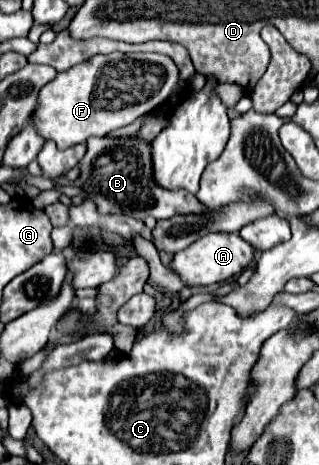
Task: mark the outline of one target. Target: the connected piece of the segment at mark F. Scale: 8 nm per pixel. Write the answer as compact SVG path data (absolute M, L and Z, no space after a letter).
M108 53L108 55L94 55L88 61L82 61L68 71L56 75L54 81L46 83L38 95L38 109L32 119L36 127L40 127L40 135L46 139L56 141L60 149L86 143L88 137L104 137L120 127L130 125L140 115L146 115L166 103L170 95L174 95L180 87L180 71L172 59L162 53Z

